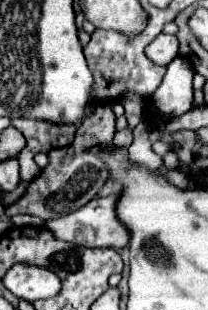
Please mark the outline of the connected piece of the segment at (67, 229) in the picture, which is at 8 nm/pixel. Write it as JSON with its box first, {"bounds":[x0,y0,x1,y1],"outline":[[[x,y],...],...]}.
{"bounds":[44,193,130,249],"outline":[[[112,193],[110,197],[96,197],[88,205],[84,205],[82,209],[70,213],[66,217],[44,221],[44,227],[60,241],[68,241],[68,243],[76,243],[76,245],[92,247],[92,249],[94,247],[122,249],[128,245],[130,237],[126,235],[126,229],[122,229],[118,219],[114,219],[114,199],[118,199],[118,193]]]}

